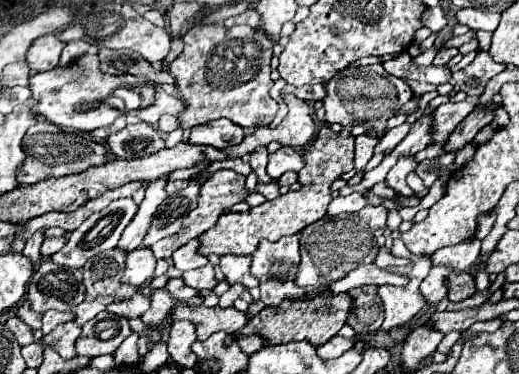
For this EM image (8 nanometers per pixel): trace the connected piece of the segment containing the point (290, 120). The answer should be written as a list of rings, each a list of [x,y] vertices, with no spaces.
[[[281,94],[283,102],[287,102],[289,112],[283,118],[283,122],[271,130],[271,128],[257,128],[253,134],[245,136],[245,140],[237,146],[229,146],[229,150],[223,150],[227,158],[243,158],[245,154],[253,152],[257,146],[267,146],[269,142],[281,142],[283,146],[305,146],[315,136],[315,122],[309,114],[309,104],[295,98],[293,94]]]

